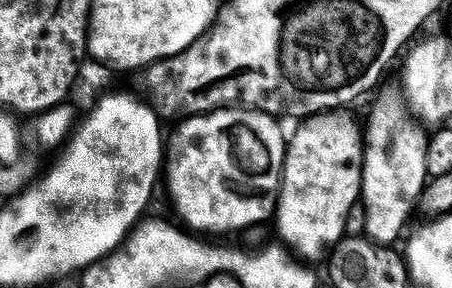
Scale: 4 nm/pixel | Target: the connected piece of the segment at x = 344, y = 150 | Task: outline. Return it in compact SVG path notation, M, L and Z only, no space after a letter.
M324 113L308 118L287 144L277 208L279 235L303 261L319 259L323 254L324 258L344 238L349 209L363 194L364 144L355 139L342 115Z

